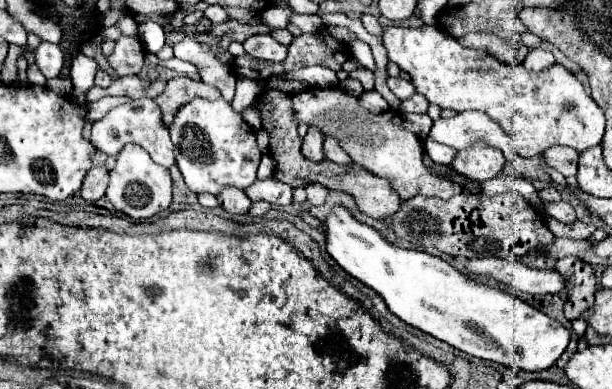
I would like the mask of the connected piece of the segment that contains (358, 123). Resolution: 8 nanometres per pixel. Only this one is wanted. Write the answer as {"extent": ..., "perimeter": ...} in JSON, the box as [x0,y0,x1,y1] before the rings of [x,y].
{"extent":[292,88,462,200],"perimeter":[[[308,88],[292,96],[292,108],[298,122],[322,128],[326,136],[338,138],[344,152],[352,158],[354,164],[370,170],[372,174],[390,180],[392,188],[400,194],[402,200],[412,196],[436,196],[452,198],[462,192],[462,188],[446,178],[432,176],[422,164],[422,142],[420,138],[404,128],[402,114],[396,110],[386,110],[382,114],[372,114],[364,110],[356,96],[346,94],[342,88]]]}

